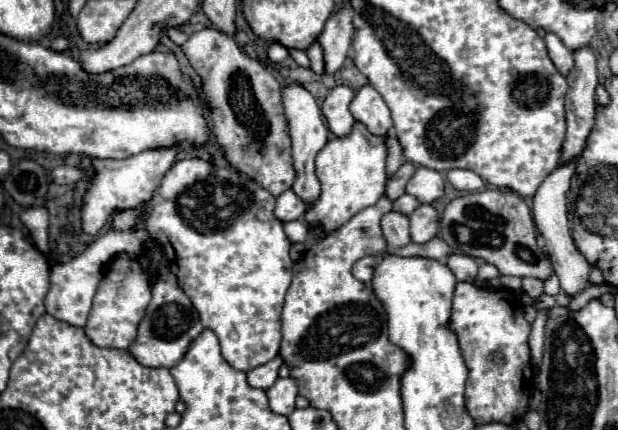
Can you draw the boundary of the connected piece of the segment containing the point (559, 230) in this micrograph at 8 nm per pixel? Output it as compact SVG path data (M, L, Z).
M576 160L556 166L556 168L546 176L546 180L540 184L540 188L538 188L536 196L534 196L534 206L532 206L536 228L538 228L538 232L540 232L540 234L544 236L544 240L546 240L546 250L548 250L548 254L550 254L554 272L556 272L556 276L560 278L560 286L562 286L562 290L564 290L568 296L576 296L576 294L579 294L590 285L590 264L588 264L586 258L582 258L582 254L576 250L574 240L572 240L572 234L570 234L570 228L568 228L568 208L566 208L568 200L566 200L566 192L568 192L568 188L570 188L570 178L574 176L574 170L576 170Z

